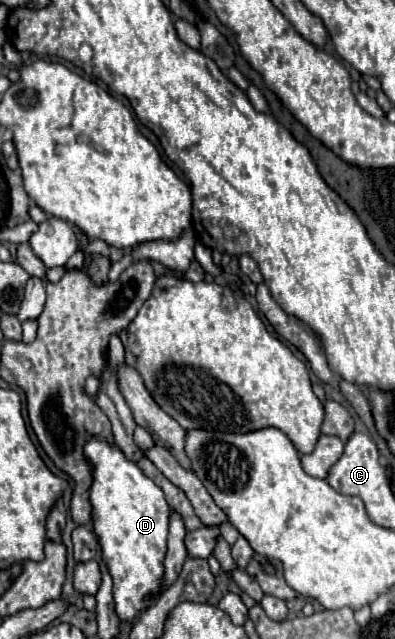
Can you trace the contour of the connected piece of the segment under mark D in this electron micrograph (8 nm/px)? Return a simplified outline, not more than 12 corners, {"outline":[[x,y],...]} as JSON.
{"outline":[[88,438],[92,530],[120,620],[162,580],[170,506],[116,444]]}

